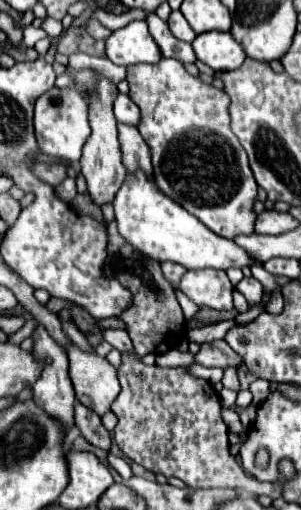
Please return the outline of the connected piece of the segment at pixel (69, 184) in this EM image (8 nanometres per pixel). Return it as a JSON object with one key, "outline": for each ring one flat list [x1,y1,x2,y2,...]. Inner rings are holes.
{"outline":[[66,177,60,185,54,187,54,191,56,191,56,195,58,195,62,201,70,203,70,201,77,195,77,186,74,177]]}

